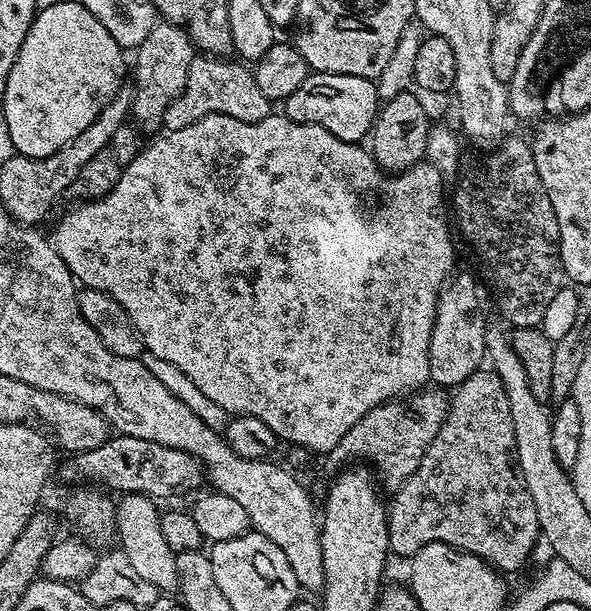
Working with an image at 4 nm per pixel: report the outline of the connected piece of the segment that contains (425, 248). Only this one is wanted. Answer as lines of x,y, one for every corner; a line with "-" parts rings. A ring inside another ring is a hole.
210,114
190,126
182,126
182,130
165,131
163,135
158,137
153,144
151,141
144,151
138,154
138,158
134,158
134,162
123,165
118,182
114,186
114,190
110,190
110,194
97,200
77,203
73,212
66,213
56,228
56,236
54,235
56,252
62,258
62,262
66,262
66,266
72,271
73,280
79,282
83,287
102,290
113,296
118,302
118,306
122,306
122,310
126,310
130,322
136,327
136,333
142,338
147,351
154,353
158,358
166,358
166,362
174,362
174,366
178,366
178,370
182,370
182,374
186,374
186,378
190,378
190,382
194,382
194,386
198,386
198,390
202,390
202,394
206,394
206,398
210,398
210,402
218,402
218,406
222,406
224,413
232,416
258,418
262,422
266,422
266,426
270,426
272,433
283,443
285,440
285,445
306,448
312,454
316,454
316,452
327,454
330,450
334,450
334,446
338,446
338,442
342,442
342,434
346,434
346,430
350,430
350,426
354,426
354,422
358,422
358,418
362,418
362,414
374,410
374,406
384,404
388,400
407,397
409,394
423,389
429,383
428,351
436,321
436,303
440,300
440,292
444,285
453,275
452,263
456,260
456,250
452,246
452,232
448,229
448,216
444,213
445,177
436,169
435,164
421,162
408,168
405,172
389,174
377,166
376,159
367,147
342,142
342,138
334,138
334,134
330,134
330,130
326,130
322,126
299,124
283,114
267,116
262,118
262,122
238,122
238,118

